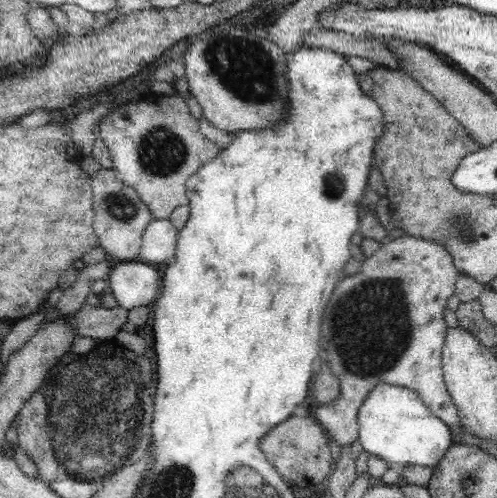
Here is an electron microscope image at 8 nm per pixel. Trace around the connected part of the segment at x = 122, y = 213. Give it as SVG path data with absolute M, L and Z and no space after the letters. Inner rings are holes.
M101 168L91 178L93 194L93 229L98 244L108 253L113 263L137 260L141 254L142 236L153 221L149 208L138 198L137 192L116 180L114 171Z

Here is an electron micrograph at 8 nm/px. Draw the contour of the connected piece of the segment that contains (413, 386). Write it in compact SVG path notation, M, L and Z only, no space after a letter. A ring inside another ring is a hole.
M407 235L406 237L397 238L392 240L392 242L388 242L388 244L381 246L380 250L378 250L378 252L376 252L376 254L370 258L370 260L366 260L365 263L361 263L360 270L356 274L353 274L350 277L342 277L341 281L336 285L336 288L332 293L321 320L321 338L327 341L325 345L328 353L326 363L333 374L338 377L338 380L340 381L341 393L340 396L334 400L334 402L319 405L317 408L316 420L325 430L327 436L334 436L334 440L338 442L340 447L358 439L358 410L360 410L360 407L362 404L364 404L364 400L366 400L368 394L370 394L370 392L376 388L376 384L380 383L392 384L394 386L399 386L414 391L420 397L420 400L438 418L441 418L450 428L452 428L452 430L456 428L454 432L458 432L458 430L460 430L460 432L458 432L460 436L456 436L456 434L454 434L454 440L451 440L452 442L468 442L468 445L471 446L474 444L474 441L470 440L470 438L472 438L470 434L468 434L468 438L464 438L464 436L466 436L466 431L464 431L464 425L462 425L460 409L458 409L458 405L454 403L452 400L452 395L450 395L448 392L447 386L445 385L445 380L443 379L443 370L441 369L441 350L446 326L443 317L443 310L447 305L449 296L455 292L455 282L459 273L459 270L454 266L454 260L452 259L449 250L446 250L444 246L436 243L436 241L432 241L432 239L417 239Z

